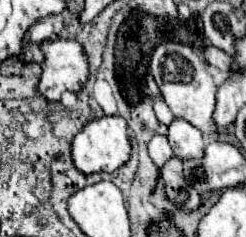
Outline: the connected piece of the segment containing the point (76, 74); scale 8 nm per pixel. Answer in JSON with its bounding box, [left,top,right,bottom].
[39,40,89,102]

